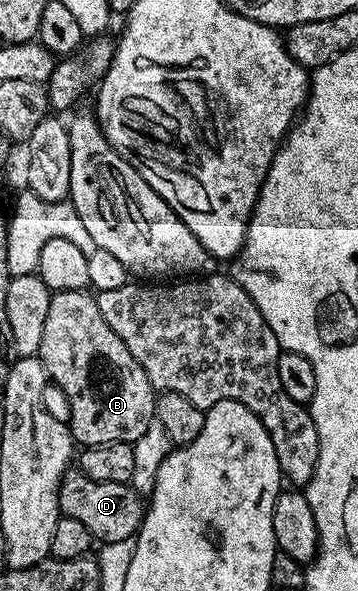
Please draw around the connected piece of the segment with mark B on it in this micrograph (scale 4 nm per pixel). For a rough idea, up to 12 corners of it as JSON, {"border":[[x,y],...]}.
{"border":[[88,290],[50,300],[39,360],[81,447],[136,442],[157,391]]}

